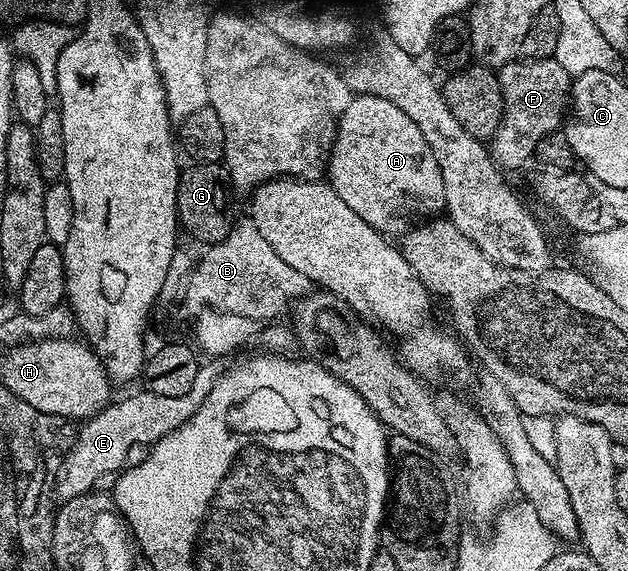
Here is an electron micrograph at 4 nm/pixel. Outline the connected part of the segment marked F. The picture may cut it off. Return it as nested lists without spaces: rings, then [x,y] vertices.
[[[554,57],[514,60],[497,70],[499,88],[505,111],[497,133],[491,139],[494,162],[506,171],[521,166],[533,158],[543,136],[562,129],[571,98],[571,75]]]

